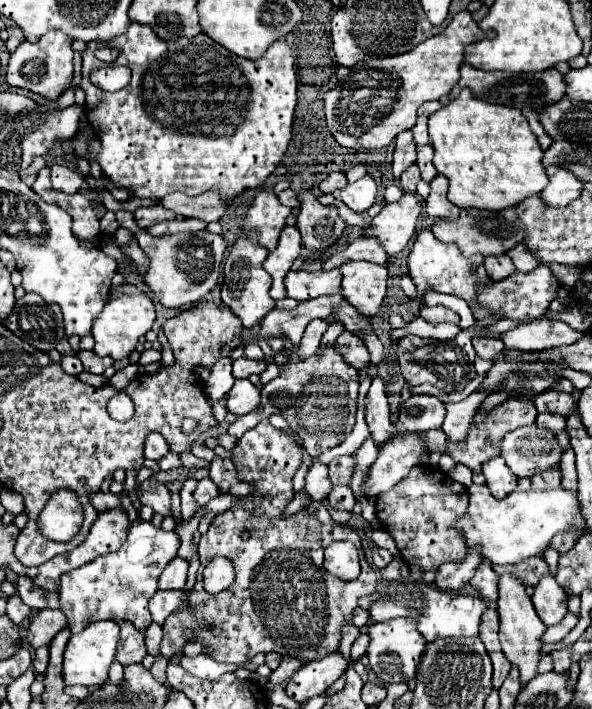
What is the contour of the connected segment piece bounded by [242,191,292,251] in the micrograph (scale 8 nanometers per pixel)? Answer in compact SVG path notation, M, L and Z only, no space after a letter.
M260 191L248 209L248 215L244 217L242 231L258 231L258 243L268 251L274 251L278 245L278 235L286 225L290 211L292 209L284 207L272 191Z

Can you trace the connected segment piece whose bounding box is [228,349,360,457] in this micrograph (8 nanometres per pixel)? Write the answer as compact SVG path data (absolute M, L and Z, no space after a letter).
M328 349L322 357L314 355L306 361L298 361L290 351L288 353L288 365L282 367L282 373L278 379L264 385L262 393L262 405L254 413L246 415L246 421L236 421L228 427L228 435L240 439L248 429L256 427L262 419L270 417L272 413L284 411L288 425L294 429L294 433L300 435L304 449L318 457L326 449L332 449L340 445L346 435L350 435L354 423L356 423L356 397L358 397L358 371L344 363L342 355L336 353L336 349Z

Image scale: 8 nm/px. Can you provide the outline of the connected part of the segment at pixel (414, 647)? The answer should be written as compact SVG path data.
M410 617L392 619L386 623L374 623L370 625L370 645L366 655L370 657L370 667L376 673L376 677L384 683L408 683L416 675L416 667L420 663L420 655L424 651L426 639L418 633L416 621Z

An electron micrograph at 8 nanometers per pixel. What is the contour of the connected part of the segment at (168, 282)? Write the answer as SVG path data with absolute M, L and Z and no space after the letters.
M136 231L138 243L146 257L150 259L150 265L142 277L144 285L156 295L156 299L164 307L190 307L192 303L202 301L216 285L220 275L220 265L224 259L226 241L222 235L214 235L210 231L196 231L196 233L174 233L174 235L162 235L162 237L146 237L146 231Z

